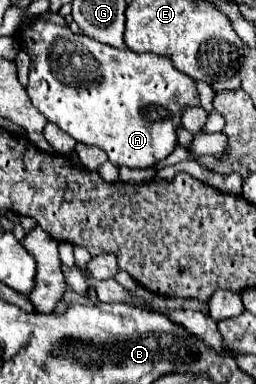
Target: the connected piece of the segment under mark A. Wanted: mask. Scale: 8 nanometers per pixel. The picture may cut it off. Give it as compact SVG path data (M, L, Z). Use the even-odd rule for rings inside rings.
M29 18L19 32L19 46L31 56L27 94L33 106L77 142L97 146L107 152L115 166L149 168L165 160L177 148L177 128L181 126L183 110L187 106L201 106L195 80L179 72L165 56L119 50L95 42L89 36L77 36L65 26L47 24L33 18Z

